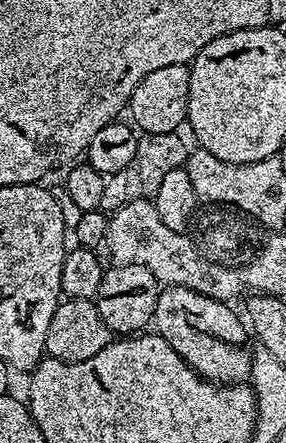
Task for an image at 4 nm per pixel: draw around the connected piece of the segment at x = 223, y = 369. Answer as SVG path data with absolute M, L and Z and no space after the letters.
M165 286L160 289L152 323L156 335L164 338L175 354L179 354L183 362L187 362L206 380L239 384L250 379L255 352L249 349L251 336L246 321L242 317L241 321L229 307L226 301L199 294L190 288Z

